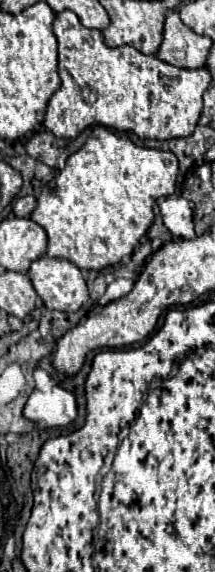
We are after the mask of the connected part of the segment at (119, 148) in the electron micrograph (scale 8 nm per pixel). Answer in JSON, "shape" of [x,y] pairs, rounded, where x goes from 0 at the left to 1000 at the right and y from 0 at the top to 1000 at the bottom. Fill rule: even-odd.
{"shape":[[[437,222],[391,257],[326,271],[298,299],[195,330],[177,358],[149,369],[149,386],[205,397],[223,411],[223,446],[344,460],[372,470],[484,470],[567,456],[642,428],[651,414],[698,400],[716,386],[716,355],[744,344],[800,341],[819,330],[828,281],[791,264],[633,257],[605,243],[540,236],[502,222]]]}

